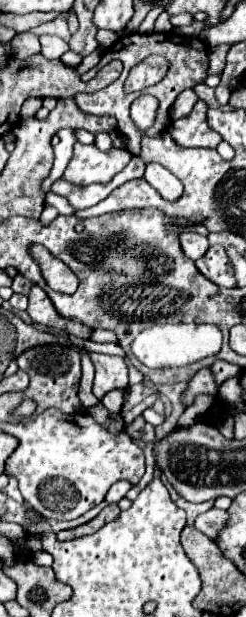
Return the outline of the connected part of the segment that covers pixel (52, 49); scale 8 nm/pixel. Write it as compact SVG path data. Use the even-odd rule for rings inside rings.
M43 35L40 36L39 41L41 44L41 54L49 60L60 58L70 50L69 44L56 36Z

